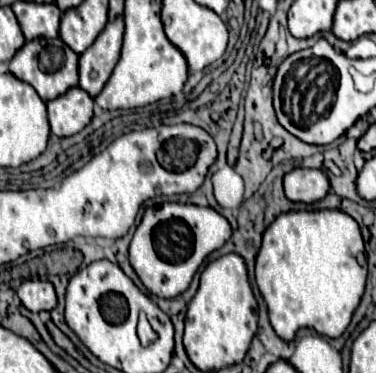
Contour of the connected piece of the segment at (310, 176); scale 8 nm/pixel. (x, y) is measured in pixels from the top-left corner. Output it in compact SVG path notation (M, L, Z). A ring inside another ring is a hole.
M294 168L284 176L284 192L292 202L314 204L322 200L330 190L328 176L314 168Z

